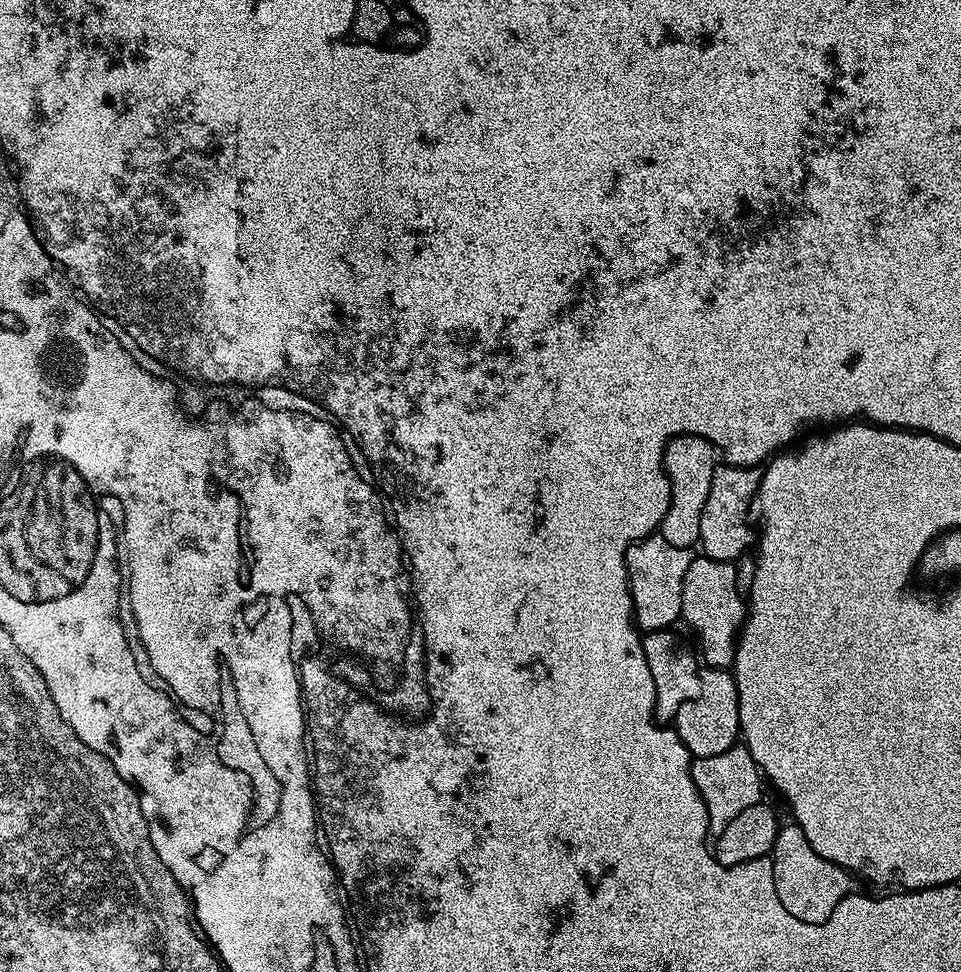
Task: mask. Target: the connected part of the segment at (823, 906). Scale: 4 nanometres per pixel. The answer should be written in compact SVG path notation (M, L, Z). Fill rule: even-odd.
M794 822L785 823L774 838L772 847L772 867L770 869L770 888L778 894L778 902L793 914L816 912L817 921L830 918L841 907L852 888L853 877L834 862L822 858L806 838L806 834Z

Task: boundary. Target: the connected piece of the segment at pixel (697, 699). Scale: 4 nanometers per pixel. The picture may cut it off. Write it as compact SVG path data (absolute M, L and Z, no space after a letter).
M701 667L698 694L678 706L674 727L689 756L693 758L710 758L710 754L722 754L722 750L730 750L740 736L735 675L726 668Z

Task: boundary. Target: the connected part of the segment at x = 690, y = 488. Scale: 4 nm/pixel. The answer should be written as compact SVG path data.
M676 436L664 448L664 469L670 478L670 506L662 518L658 535L670 546L692 548L700 542L702 506L710 494L710 478L718 466L718 449L701 436Z

